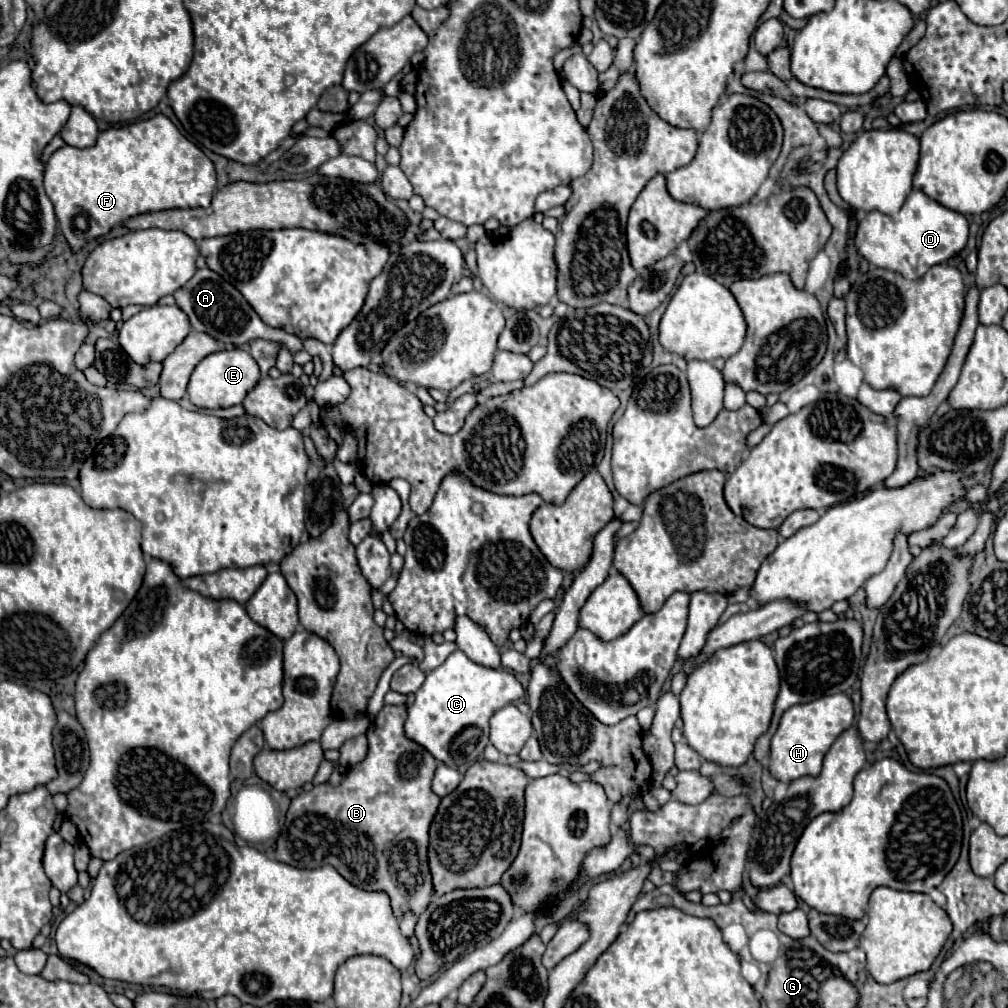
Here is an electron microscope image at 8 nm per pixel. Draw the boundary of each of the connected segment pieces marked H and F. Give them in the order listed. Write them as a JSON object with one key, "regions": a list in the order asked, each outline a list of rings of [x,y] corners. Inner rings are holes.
{"regions":[[[[846,693],[824,695],[810,703],[792,705],[784,711],[780,719],[780,727],[772,737],[770,745],[770,775],[778,781],[790,783],[798,777],[812,775],[816,777],[822,769],[822,759],[836,737],[854,723],[854,707],[852,699]]],[[[162,113],[130,125],[108,127],[98,133],[96,145],[88,149],[64,145],[50,155],[44,167],[46,195],[54,203],[68,243],[74,247],[144,211],[210,207],[216,185],[214,163]],[[184,173],[190,173],[190,179],[184,179]]]]}

